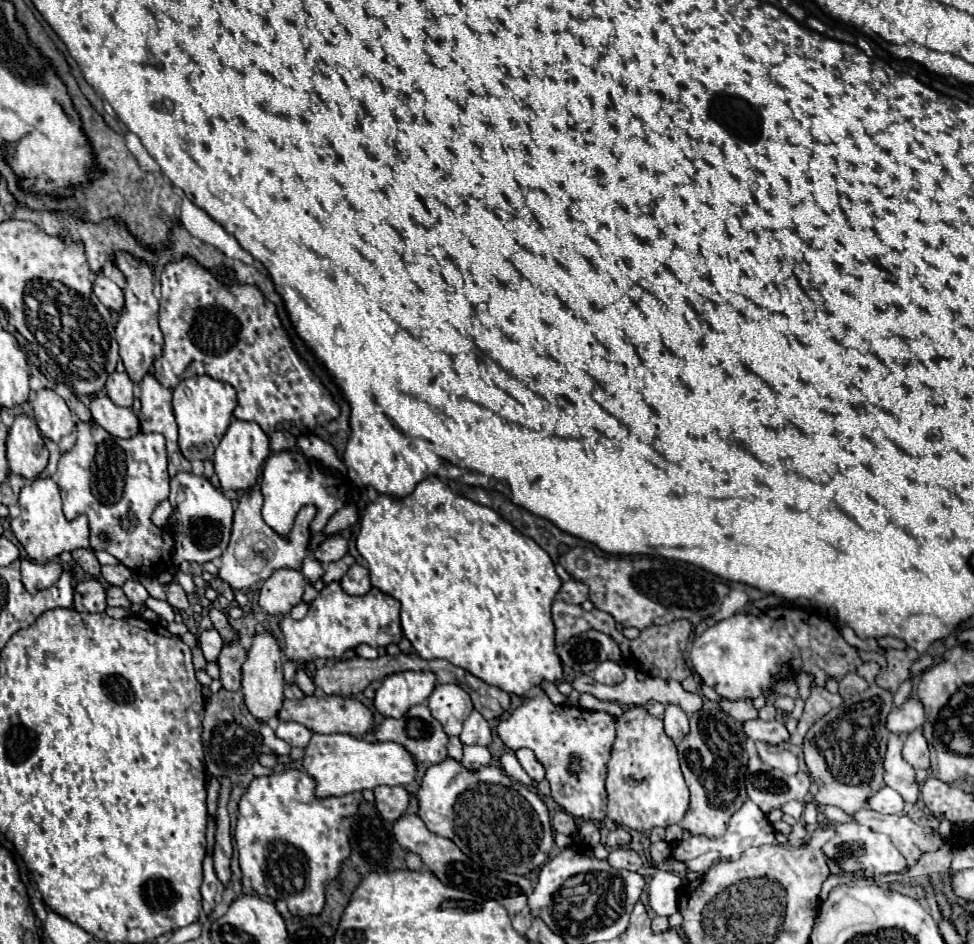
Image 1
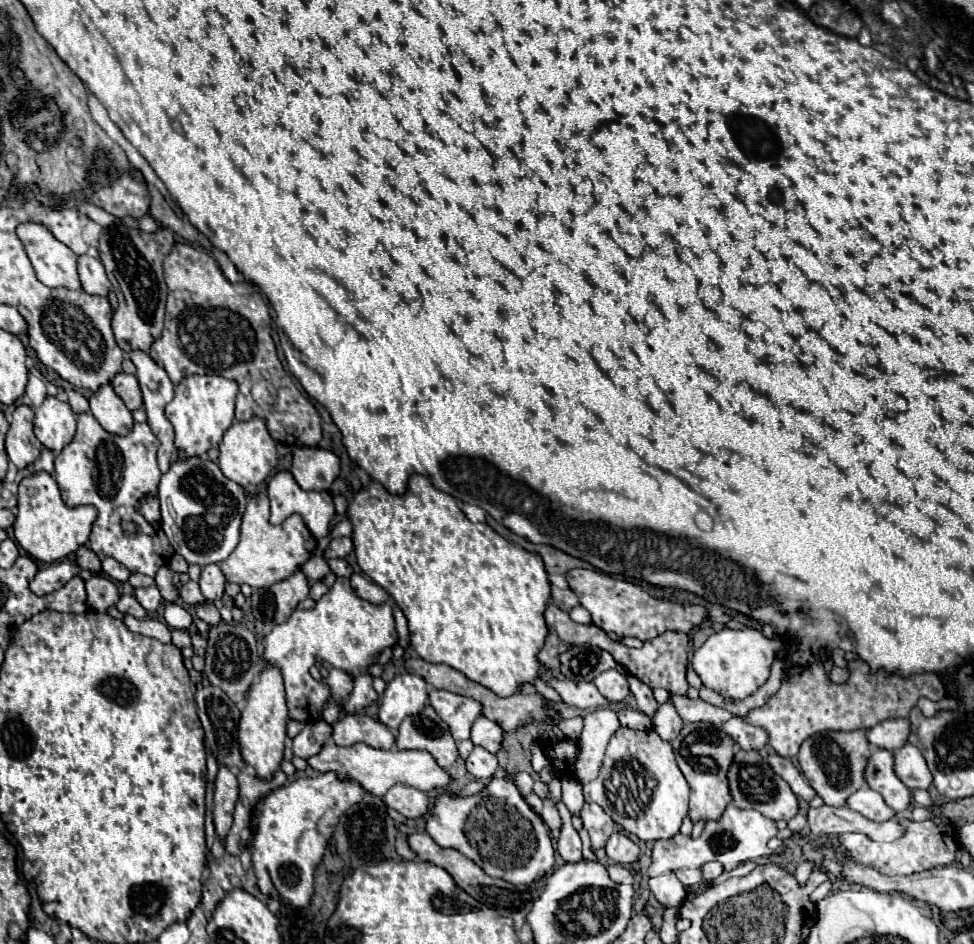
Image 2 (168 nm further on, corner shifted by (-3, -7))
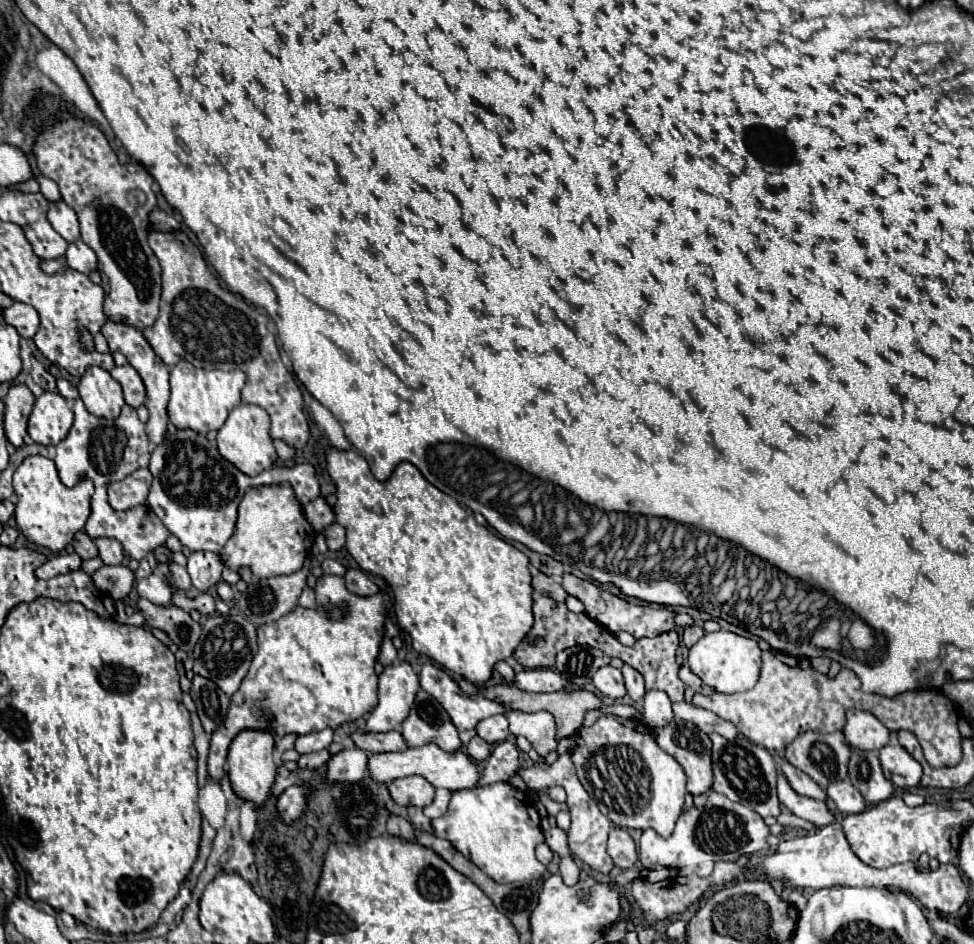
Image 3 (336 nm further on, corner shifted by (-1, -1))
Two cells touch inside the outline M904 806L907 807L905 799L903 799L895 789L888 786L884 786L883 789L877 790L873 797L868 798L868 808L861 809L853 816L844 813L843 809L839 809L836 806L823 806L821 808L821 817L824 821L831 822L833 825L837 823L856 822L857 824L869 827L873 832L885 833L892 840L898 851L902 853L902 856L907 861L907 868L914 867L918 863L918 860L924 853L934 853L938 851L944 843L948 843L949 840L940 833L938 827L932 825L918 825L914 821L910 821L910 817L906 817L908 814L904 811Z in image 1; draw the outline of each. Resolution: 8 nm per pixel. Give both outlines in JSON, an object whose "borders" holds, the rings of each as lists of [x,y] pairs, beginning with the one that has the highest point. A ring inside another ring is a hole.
{"borders":[[[[888,786],[877,790],[876,794],[873,794],[873,797],[868,798],[868,808],[883,815],[904,815],[906,813],[904,806],[907,807],[905,799],[895,789]]],[[[823,806],[821,808],[821,817],[823,819],[824,813],[824,821],[831,822],[833,825],[837,823],[848,823],[848,822],[856,822],[857,824],[864,825],[865,827],[869,827],[873,832],[885,833],[892,840],[892,844],[894,844],[898,851],[902,853],[902,856],[907,861],[907,868],[914,867],[918,863],[918,860],[924,853],[934,853],[938,851],[944,843],[948,843],[949,840],[940,833],[938,827],[933,824],[932,825],[918,825],[918,823],[914,823],[914,821],[910,821],[910,817],[906,817],[908,814],[904,814],[901,816],[891,815],[883,815],[882,813],[878,813],[873,811],[873,809],[866,808],[861,809],[858,813],[853,814],[853,816],[847,815],[844,813],[843,809],[839,809],[836,806]]]]}

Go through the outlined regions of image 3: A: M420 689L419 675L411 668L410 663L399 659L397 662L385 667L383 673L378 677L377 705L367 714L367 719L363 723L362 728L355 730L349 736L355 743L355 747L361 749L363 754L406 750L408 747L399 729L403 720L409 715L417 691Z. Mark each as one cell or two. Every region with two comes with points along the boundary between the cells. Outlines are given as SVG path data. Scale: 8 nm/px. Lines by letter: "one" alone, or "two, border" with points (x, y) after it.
A: two, border (362, 728), (369, 731), (383, 732), (390, 729), (398, 730)

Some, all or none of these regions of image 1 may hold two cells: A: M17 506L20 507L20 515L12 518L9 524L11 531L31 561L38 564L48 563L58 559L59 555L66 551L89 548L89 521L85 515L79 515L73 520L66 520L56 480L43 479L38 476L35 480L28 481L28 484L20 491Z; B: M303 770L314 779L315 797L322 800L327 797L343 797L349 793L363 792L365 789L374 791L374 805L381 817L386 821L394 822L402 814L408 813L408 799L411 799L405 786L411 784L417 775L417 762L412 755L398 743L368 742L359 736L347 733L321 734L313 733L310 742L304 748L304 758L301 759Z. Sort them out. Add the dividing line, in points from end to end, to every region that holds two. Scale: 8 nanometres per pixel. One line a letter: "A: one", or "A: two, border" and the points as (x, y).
A: one
B: two, border (404, 786), (400, 784), (379, 784), (372, 789)

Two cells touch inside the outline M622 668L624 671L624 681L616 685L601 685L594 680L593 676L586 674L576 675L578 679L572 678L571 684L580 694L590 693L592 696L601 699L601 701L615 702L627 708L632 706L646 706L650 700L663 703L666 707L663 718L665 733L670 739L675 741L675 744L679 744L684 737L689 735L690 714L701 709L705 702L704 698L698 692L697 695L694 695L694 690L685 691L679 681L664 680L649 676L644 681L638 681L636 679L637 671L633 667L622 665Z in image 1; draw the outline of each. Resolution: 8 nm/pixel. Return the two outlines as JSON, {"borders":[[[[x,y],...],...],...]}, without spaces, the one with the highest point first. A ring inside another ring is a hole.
{"borders":[[[[622,665],[622,668],[624,671],[624,681],[616,685],[601,685],[594,680],[593,676],[586,674],[576,675],[578,679],[572,678],[571,684],[580,694],[590,693],[592,696],[601,699],[601,701],[615,702],[627,708],[632,706],[646,706],[650,700],[654,700],[657,701],[657,703],[663,703],[664,706],[667,704],[678,705],[686,714],[690,715],[693,712],[699,711],[705,702],[700,693],[697,692],[697,695],[694,695],[694,690],[685,691],[679,681],[664,680],[649,676],[646,677],[644,681],[638,681],[638,679],[636,679],[637,671],[634,670],[633,667]]],[[[674,704],[665,705],[663,724],[666,735],[670,737],[675,744],[689,735],[689,714],[686,714],[681,707]]]]}

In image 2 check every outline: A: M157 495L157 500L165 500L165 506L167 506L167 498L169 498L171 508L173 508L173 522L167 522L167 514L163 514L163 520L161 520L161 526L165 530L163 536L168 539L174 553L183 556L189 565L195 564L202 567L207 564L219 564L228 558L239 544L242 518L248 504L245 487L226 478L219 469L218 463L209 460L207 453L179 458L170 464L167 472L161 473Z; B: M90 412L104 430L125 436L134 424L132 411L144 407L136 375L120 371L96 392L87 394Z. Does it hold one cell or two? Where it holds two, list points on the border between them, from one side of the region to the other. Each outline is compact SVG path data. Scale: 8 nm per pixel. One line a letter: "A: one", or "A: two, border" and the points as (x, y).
A: one
B: two, border (110, 382), (114, 392), (132, 410)

